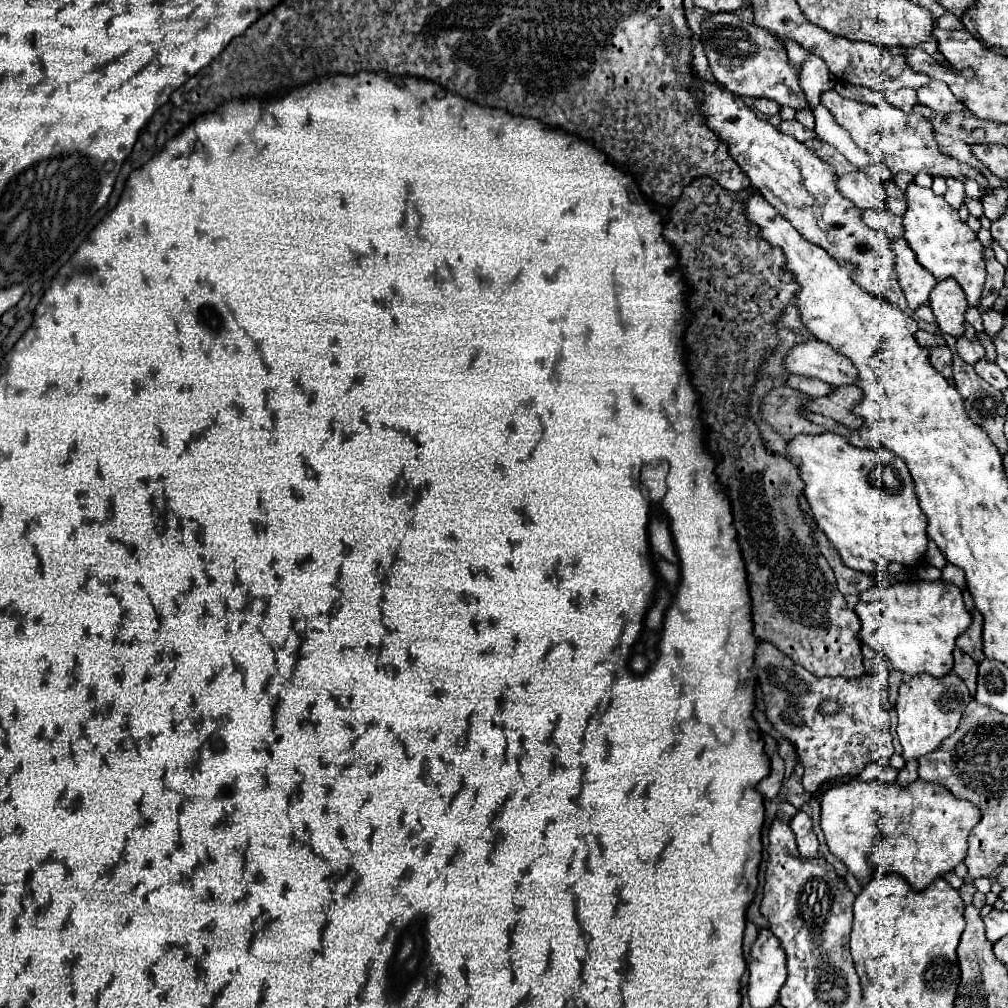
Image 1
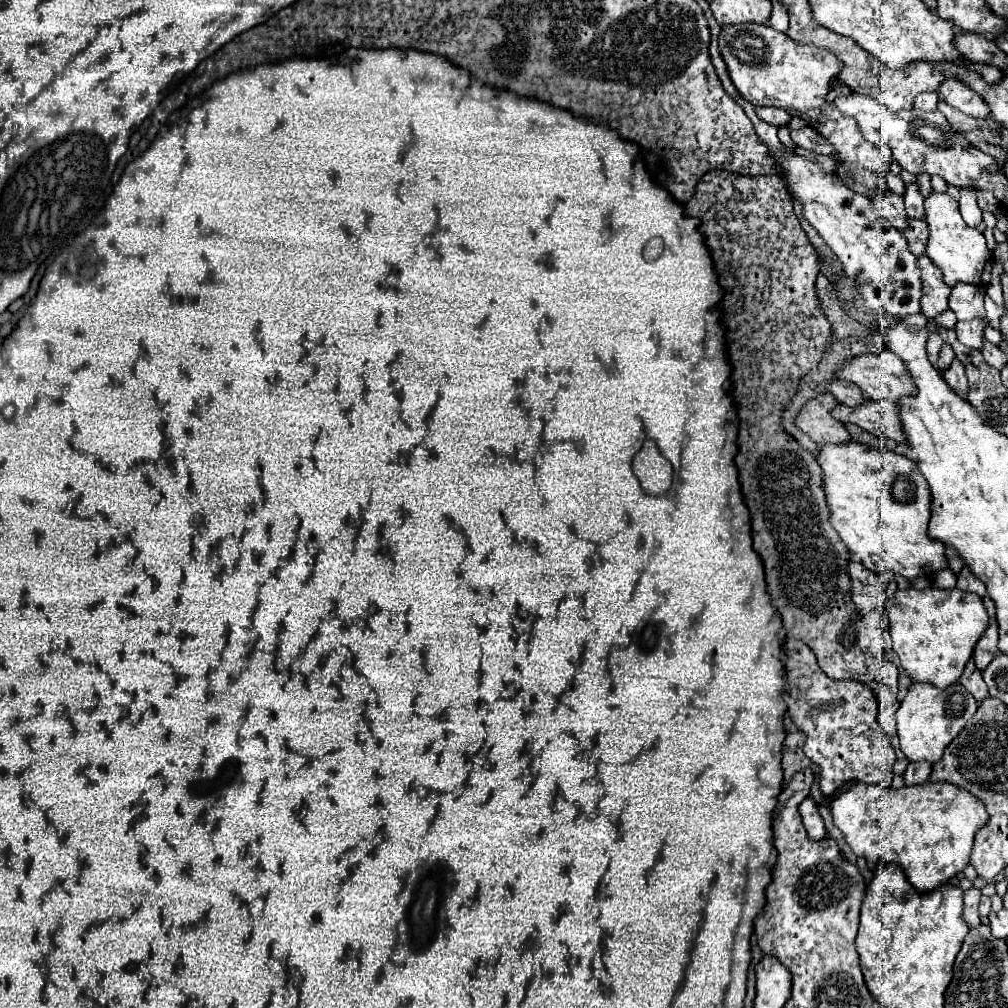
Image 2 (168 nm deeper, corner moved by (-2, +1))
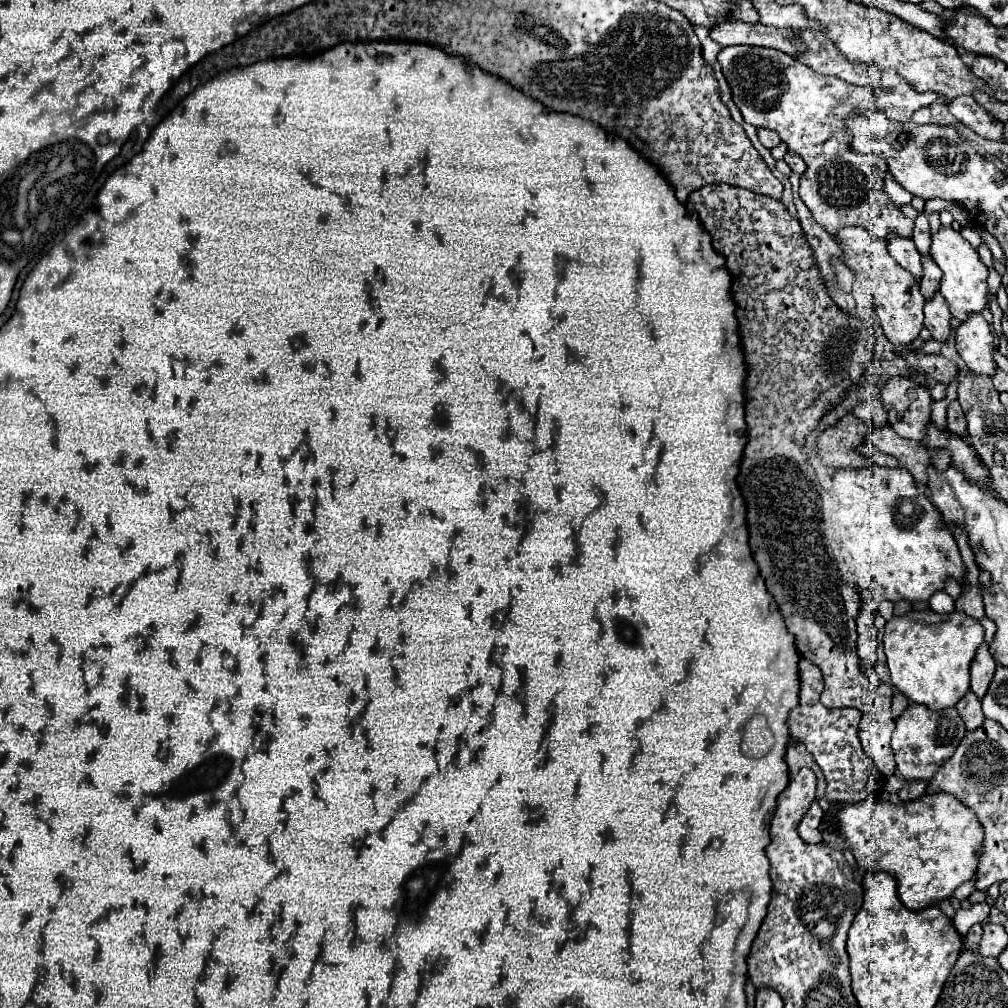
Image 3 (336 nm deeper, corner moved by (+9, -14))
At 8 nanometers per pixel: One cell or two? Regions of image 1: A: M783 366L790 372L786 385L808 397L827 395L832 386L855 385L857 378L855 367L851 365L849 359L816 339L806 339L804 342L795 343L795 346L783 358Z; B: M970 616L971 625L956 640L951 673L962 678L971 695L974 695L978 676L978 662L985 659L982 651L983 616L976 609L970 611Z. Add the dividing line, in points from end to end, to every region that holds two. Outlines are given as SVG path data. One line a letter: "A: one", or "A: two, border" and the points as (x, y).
A: two, border (790, 374), (818, 378), (830, 386)
B: two, border (956, 647), (967, 653), (977, 663)

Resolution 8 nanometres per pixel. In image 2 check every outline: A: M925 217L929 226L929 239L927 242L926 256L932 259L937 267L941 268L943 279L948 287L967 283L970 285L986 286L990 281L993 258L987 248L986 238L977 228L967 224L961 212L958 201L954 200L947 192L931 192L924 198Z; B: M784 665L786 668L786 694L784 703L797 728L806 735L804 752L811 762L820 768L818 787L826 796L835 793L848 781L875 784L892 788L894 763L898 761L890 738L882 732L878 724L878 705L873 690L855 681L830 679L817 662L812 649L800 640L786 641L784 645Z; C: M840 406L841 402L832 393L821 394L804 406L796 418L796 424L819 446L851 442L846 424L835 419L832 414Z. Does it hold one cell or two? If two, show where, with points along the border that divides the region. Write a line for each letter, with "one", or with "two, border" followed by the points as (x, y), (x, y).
A: one
B: one
C: one

